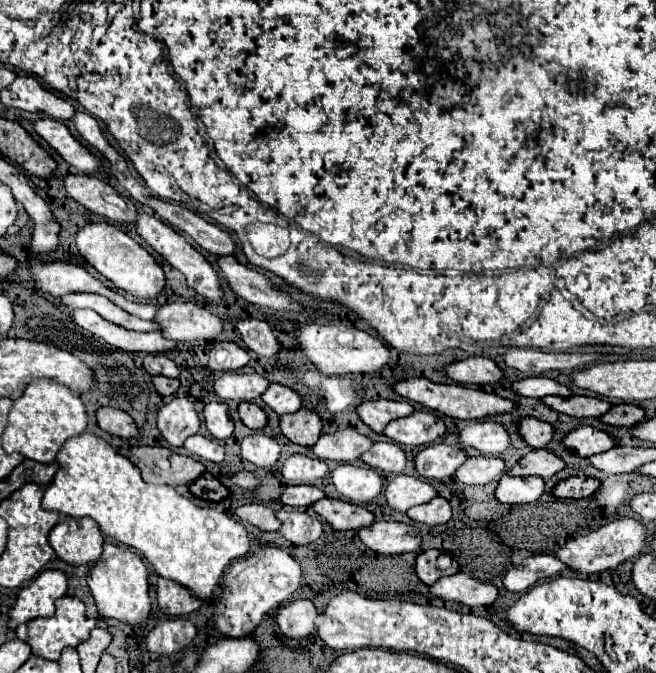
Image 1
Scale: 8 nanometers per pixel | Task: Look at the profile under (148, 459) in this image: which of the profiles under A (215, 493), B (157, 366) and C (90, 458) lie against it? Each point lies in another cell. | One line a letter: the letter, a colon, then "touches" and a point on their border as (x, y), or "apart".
A: touches (197, 478)
B: apart
C: touches (141, 473)

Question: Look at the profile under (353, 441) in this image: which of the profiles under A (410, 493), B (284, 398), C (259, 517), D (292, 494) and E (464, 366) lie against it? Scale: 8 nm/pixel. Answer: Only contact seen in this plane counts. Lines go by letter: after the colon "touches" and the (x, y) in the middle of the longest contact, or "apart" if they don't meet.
A: apart
B: apart
C: apart
D: apart
E: apart

